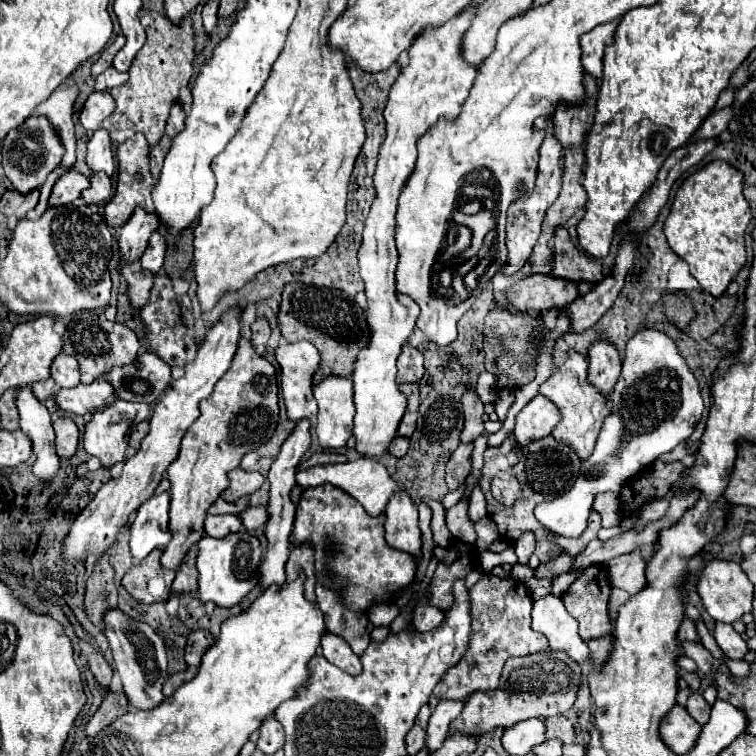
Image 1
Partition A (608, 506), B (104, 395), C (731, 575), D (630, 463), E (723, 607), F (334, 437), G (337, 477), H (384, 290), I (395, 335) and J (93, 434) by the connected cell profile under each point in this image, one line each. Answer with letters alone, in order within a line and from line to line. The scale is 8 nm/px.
A
B
C E
D
F
G
H I
J

